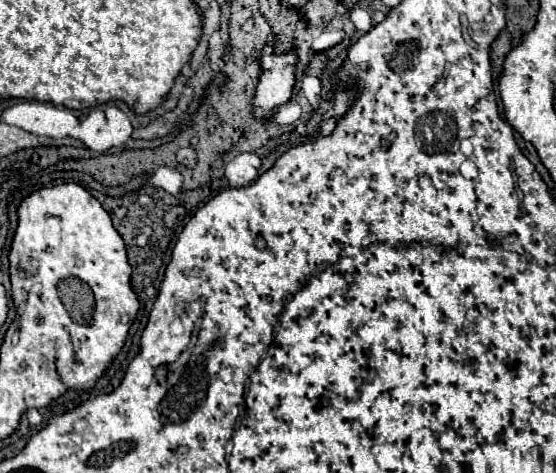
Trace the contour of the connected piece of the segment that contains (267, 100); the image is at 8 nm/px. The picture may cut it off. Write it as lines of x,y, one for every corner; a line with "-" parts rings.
266,44
260,52
260,76
252,98
252,116
268,120
272,112
292,98
296,82
296,48
276,54
274,44

